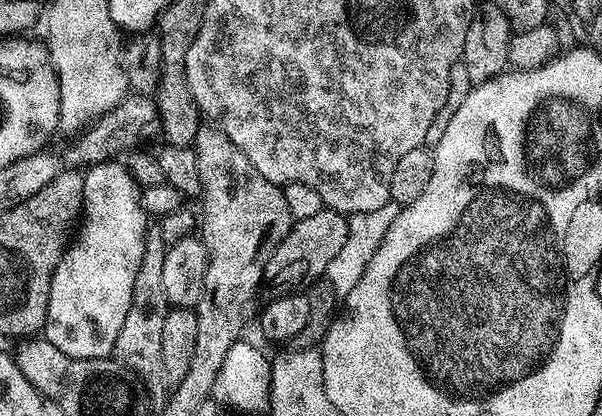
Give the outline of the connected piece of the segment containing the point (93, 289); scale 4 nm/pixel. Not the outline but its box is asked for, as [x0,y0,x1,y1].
[42,159,150,360]

